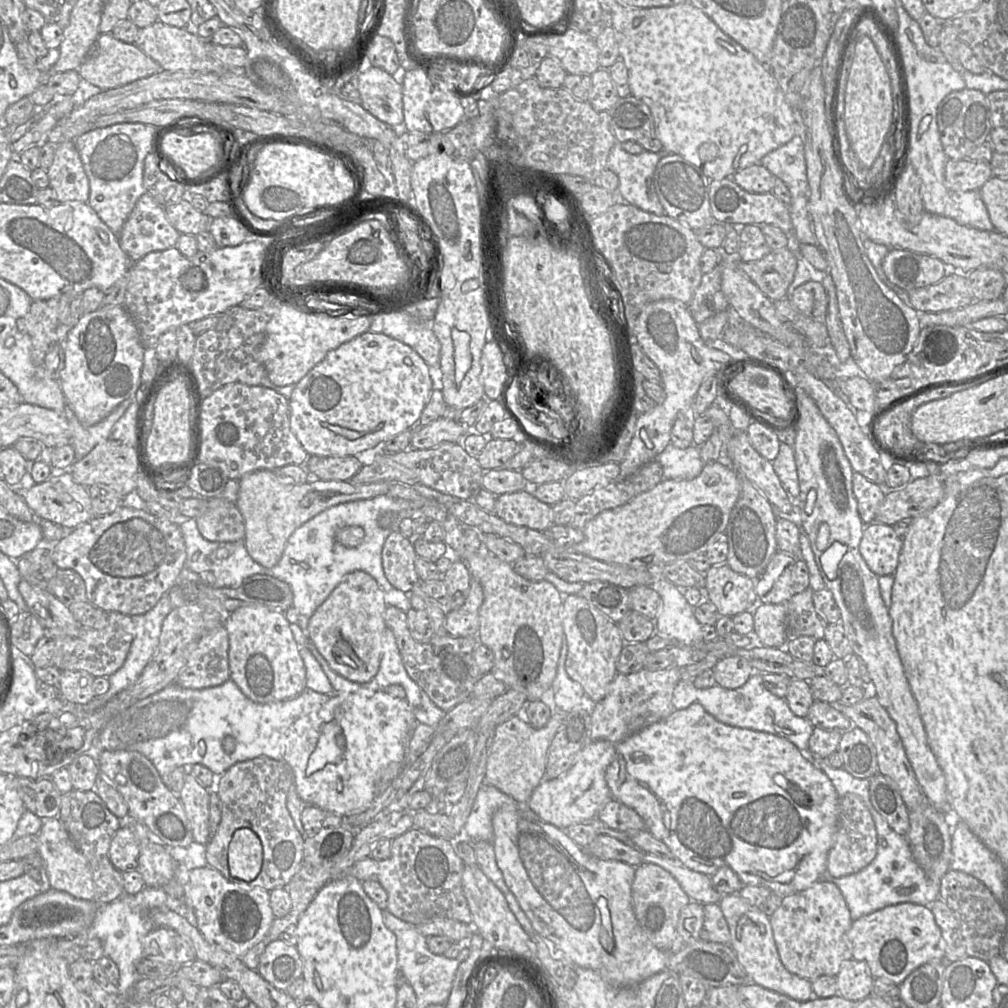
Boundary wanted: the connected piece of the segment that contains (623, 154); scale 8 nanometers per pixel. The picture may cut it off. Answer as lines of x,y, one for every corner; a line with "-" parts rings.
615,142
608,156
606,169
611,170
618,176
618,190
621,199
645,212
653,213
657,216
666,215
654,187
654,172
660,159
669,154
673,153
662,149
659,152
644,150
638,155
632,155
622,148
620,142

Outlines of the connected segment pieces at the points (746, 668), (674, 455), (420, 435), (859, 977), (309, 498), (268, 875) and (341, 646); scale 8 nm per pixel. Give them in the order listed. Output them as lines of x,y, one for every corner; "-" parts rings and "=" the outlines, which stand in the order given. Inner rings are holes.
738,656
722,657
714,667
716,684
726,689
741,687
754,672
752,665
=
669,443
654,459
663,469
663,479
690,480
697,477
705,463
700,456
700,447
691,445
679,449
=
443,417
426,426
417,424
414,427
411,448
429,449
444,442
461,442
467,431
458,421
=
850,959
844,962
836,981
837,995
848,1000
862,1000
873,993
874,977
862,961
=
266,469
247,473
238,482
235,505
245,521
243,541
252,559
265,568
271,568
280,561
289,537
305,522
335,505
387,494
391,484
379,481
356,485
351,481
321,479
296,484
277,475
275,470
=
259,756
237,762
217,777
215,792
220,800
221,820
216,832
206,844
207,866
218,870
227,880
244,889
260,887
268,891
286,887
303,863
305,837
297,830
286,801
293,785
293,772
282,760
-
248,827
260,838
263,848
262,867
253,880
233,876
228,866
228,846
235,830
=
353,571
343,576
327,599
309,618
307,637
328,662
330,668
344,678
358,683
369,682
378,672
382,654
382,638
387,628
384,592
377,581
364,571

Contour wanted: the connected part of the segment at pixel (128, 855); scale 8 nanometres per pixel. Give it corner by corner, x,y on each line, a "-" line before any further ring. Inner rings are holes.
127,824
116,831
109,847
109,859
120,872
135,870
138,866
139,845

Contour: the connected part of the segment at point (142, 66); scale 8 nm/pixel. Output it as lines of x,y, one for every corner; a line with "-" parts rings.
109,33
98,36
95,45
77,71
84,81
105,91
151,76
162,70
156,61
135,44
125,43

